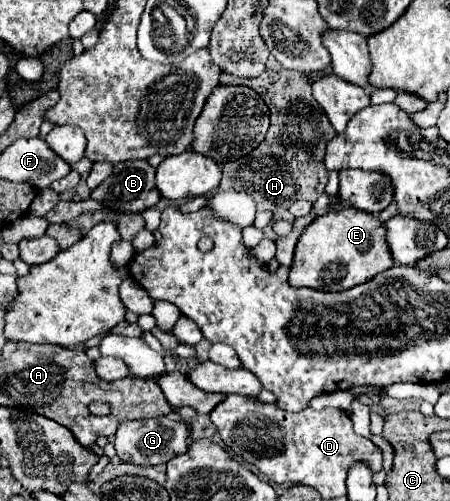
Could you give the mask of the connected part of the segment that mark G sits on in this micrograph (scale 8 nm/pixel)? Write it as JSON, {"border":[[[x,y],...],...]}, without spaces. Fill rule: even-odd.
{"border":[[[171,416],[163,418],[151,418],[151,420],[133,420],[133,422],[123,422],[117,428],[115,434],[115,450],[121,462],[133,462],[133,464],[167,464],[171,456],[183,454],[187,450],[191,436],[191,428]]]}

